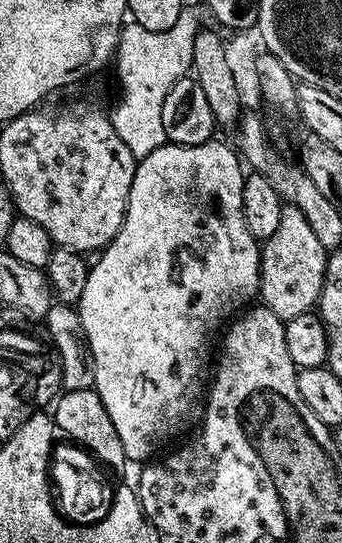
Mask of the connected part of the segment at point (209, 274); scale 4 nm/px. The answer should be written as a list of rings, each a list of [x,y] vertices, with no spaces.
[[[218,140],[197,144],[196,146],[164,144],[161,148],[149,152],[149,156],[142,158],[136,165],[135,176],[127,201],[125,220],[121,224],[117,236],[96,257],[100,258],[93,262],[93,265],[88,269],[85,292],[81,292],[77,303],[77,311],[80,324],[83,326],[83,337],[86,338],[90,365],[94,369],[93,388],[101,396],[101,404],[105,404],[105,412],[109,412],[109,420],[113,420],[113,428],[117,428],[117,436],[121,436],[121,444],[125,448],[128,463],[135,464],[135,462],[139,462],[138,464],[143,464],[154,459],[156,457],[155,449],[158,446],[163,446],[166,442],[181,437],[183,430],[189,429],[191,425],[194,427],[202,419],[205,405],[205,386],[204,383],[202,386],[199,382],[191,382],[191,374],[203,370],[207,366],[206,338],[218,328],[219,322],[224,321],[223,323],[226,323],[232,315],[242,311],[252,301],[252,299],[250,300],[251,297],[254,299],[259,293],[261,246],[245,224],[245,212],[243,211],[244,177],[245,170],[241,165],[238,153],[232,147],[230,150],[225,143],[218,142]]]

